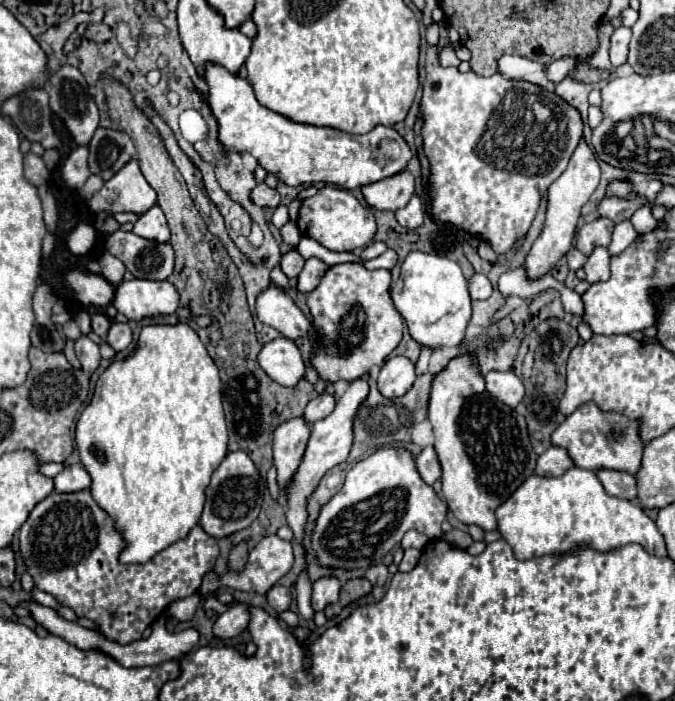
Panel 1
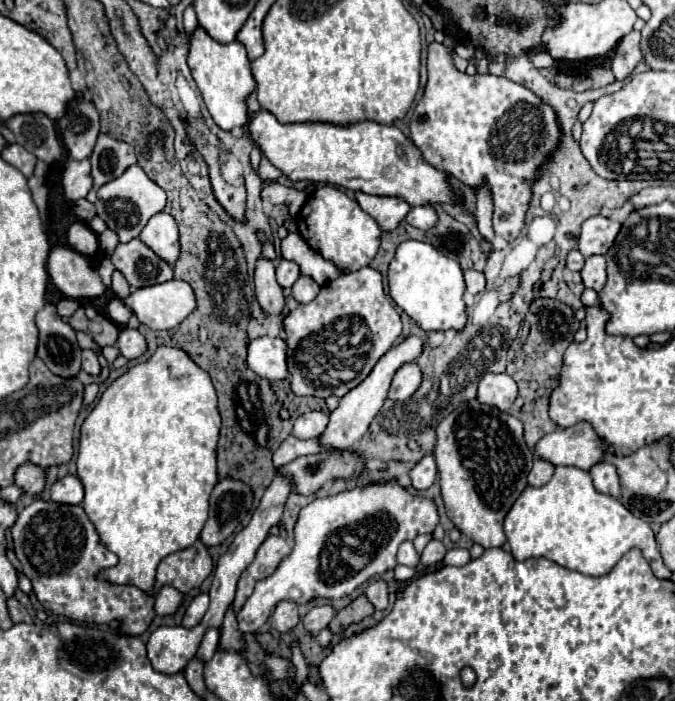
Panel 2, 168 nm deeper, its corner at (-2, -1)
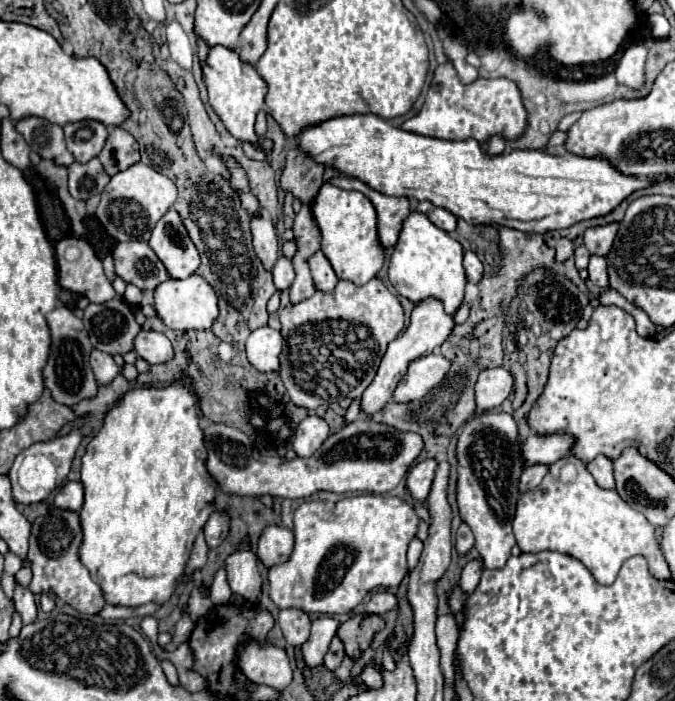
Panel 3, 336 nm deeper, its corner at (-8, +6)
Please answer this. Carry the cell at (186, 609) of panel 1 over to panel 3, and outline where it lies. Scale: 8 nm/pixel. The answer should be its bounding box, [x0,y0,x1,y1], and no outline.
[184,531,208,577]

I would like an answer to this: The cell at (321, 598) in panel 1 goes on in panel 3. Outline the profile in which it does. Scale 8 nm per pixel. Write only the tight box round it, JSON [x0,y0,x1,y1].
[302,615,338,667]

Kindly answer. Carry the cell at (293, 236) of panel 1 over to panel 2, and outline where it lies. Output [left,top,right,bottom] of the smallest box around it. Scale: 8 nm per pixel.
[280,232,342,286]

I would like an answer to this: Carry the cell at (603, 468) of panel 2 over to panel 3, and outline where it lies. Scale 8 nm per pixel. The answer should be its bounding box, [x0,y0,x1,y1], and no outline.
[588,455,616,489]

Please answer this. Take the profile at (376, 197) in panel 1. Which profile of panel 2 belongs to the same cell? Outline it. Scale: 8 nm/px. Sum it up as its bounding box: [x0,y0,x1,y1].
[356,192,410,232]

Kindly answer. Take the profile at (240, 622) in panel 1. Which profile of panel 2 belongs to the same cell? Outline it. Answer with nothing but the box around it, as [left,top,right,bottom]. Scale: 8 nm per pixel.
[238,484,438,632]

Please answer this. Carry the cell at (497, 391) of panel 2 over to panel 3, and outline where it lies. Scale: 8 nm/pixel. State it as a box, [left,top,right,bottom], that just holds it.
[476,367,514,411]

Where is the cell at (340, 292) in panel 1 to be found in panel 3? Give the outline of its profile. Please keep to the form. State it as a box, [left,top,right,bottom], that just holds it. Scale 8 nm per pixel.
[280,277,404,409]

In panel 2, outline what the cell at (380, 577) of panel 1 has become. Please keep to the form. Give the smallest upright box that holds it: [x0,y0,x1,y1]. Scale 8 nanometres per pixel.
[366,580,388,610]

